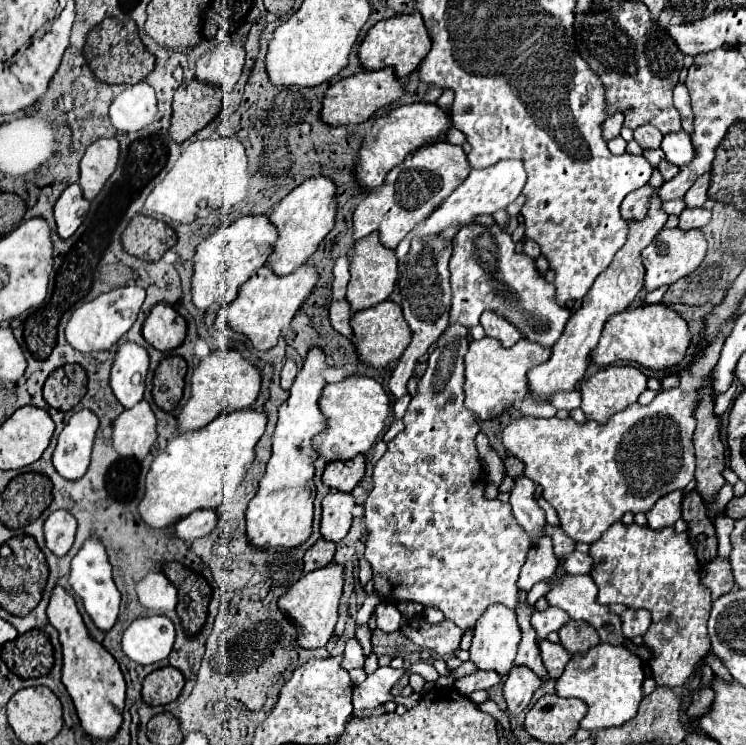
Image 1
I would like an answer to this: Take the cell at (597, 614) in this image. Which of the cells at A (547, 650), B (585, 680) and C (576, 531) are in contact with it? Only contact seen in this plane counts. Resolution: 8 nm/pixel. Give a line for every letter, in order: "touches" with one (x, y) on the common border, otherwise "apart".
A: apart
B: touches (612, 644)
C: apart

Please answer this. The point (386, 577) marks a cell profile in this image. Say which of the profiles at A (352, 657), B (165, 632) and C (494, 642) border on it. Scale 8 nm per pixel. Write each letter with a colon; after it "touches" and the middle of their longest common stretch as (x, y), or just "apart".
A: apart
B: apart
C: touches (488, 606)

